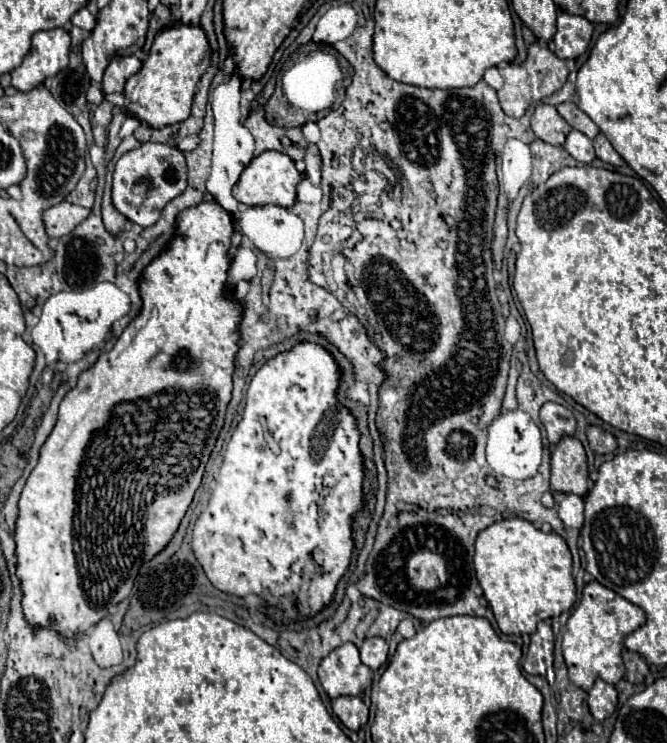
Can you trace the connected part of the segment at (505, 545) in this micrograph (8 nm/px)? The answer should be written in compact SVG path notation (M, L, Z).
M507 518L481 530L475 542L475 572L503 634L533 634L537 622L575 604L571 552L555 532L541 532L523 518Z

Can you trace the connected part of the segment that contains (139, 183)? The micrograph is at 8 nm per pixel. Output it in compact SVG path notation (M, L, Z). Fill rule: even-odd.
M145 142L119 158L113 172L113 206L133 224L147 228L159 220L165 204L183 194L185 188L187 188L187 166L183 152L169 144Z

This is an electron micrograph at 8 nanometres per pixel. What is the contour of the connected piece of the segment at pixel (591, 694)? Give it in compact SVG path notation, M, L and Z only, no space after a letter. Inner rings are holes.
M597 680L595 686L588 691L586 702L593 718L605 720L617 708L617 690L611 684Z

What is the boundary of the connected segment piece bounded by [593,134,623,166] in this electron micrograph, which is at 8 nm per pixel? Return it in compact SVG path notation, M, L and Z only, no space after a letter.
M599 134L597 136L597 142L593 142L593 144L595 144L595 154L597 154L599 160L603 160L607 164L613 164L613 166L621 166L623 164L623 158L615 152L615 148L605 138L605 134Z

